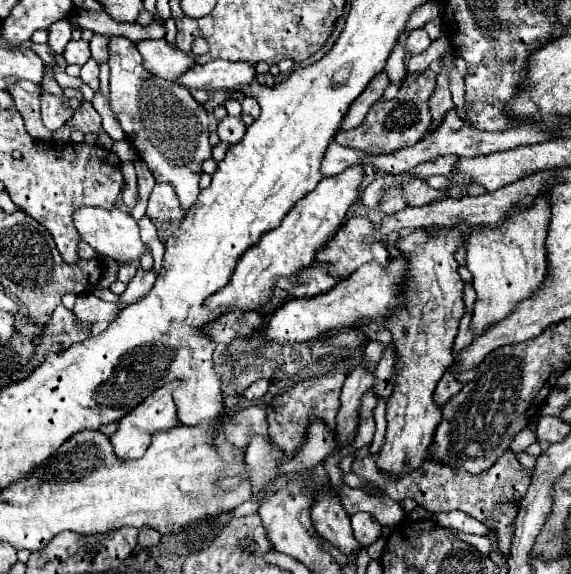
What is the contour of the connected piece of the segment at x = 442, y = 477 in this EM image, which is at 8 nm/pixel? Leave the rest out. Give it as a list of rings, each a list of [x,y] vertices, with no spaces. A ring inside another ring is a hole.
[[[511,450],[505,452],[505,456],[501,456],[501,460],[497,460],[497,464],[493,464],[493,468],[489,468],[487,472],[481,472],[479,476],[467,474],[463,470],[453,470],[453,468],[441,466],[433,460],[425,460],[421,468],[415,468],[407,474],[391,476],[391,474],[377,468],[375,456],[367,456],[363,460],[363,464],[353,462],[353,472],[361,474],[363,478],[367,478],[371,482],[377,482],[377,486],[381,486],[381,490],[387,496],[393,496],[393,500],[397,500],[397,502],[411,498],[429,512],[461,510],[461,512],[477,518],[479,522],[487,524],[497,534],[499,544],[501,544],[499,548],[505,554],[509,552],[511,538],[513,538],[513,528],[511,528],[513,518],[515,518],[519,502],[525,496],[527,486],[529,486],[529,476],[519,466],[517,456]]]

